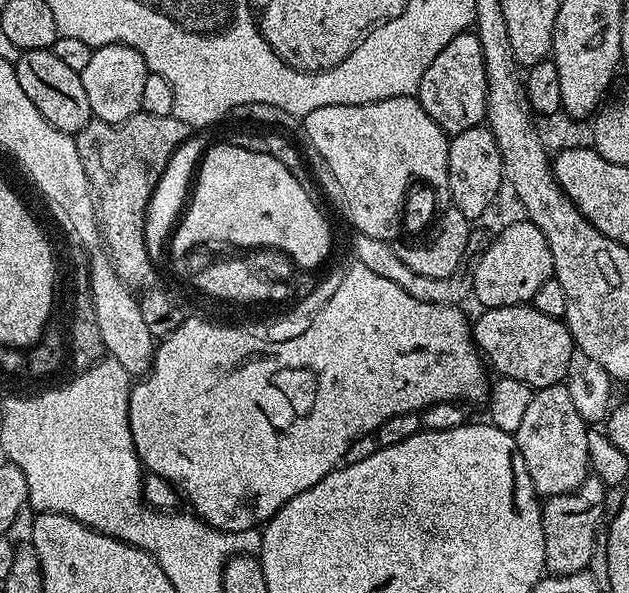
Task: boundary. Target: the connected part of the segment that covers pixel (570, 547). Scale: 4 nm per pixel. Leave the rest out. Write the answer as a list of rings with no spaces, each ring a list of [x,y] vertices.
[[[587,478],[575,490],[550,496],[542,503],[545,566],[552,575],[566,576],[588,569],[595,550],[595,530],[605,505],[605,489],[603,481]]]

